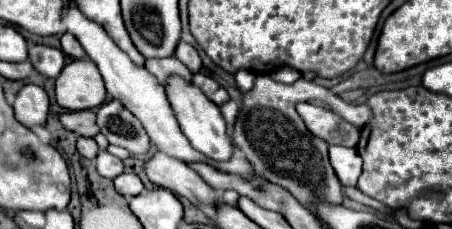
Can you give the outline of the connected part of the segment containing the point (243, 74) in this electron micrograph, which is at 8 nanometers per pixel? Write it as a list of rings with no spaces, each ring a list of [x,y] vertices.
[[[239,70],[235,74],[235,82],[237,82],[237,88],[241,94],[245,94],[247,90],[253,88],[253,80],[255,80],[255,74],[249,72],[249,70]]]

